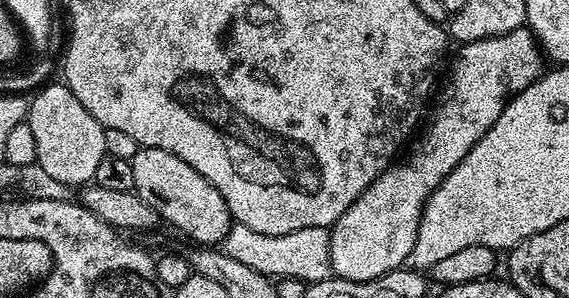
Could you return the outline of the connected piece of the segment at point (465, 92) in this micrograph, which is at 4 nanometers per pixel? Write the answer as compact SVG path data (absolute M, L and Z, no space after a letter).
M527 27L507 31L507 35L466 41L458 49L461 50L449 69L449 78L446 79L441 94L440 89L436 94L437 102L436 97L432 102L433 118L429 121L429 129L420 130L421 138L412 142L413 150L406 155L405 162L402 165L393 163L388 169L384 169L367 187L367 191L363 191L363 195L359 195L359 199L355 199L355 203L351 203L351 207L347 207L347 211L343 211L343 215L339 215L337 222L329 229L329 254L333 273L345 281L373 281L393 269L402 268L408 262L417 242L419 223L430 195L439 187L444 177L451 175L451 171L455 171L455 167L463 163L471 147L475 147L475 143L479 143L479 139L483 139L483 135L491 131L495 119L499 119L509 99L540 79L547 65L541 46Z

